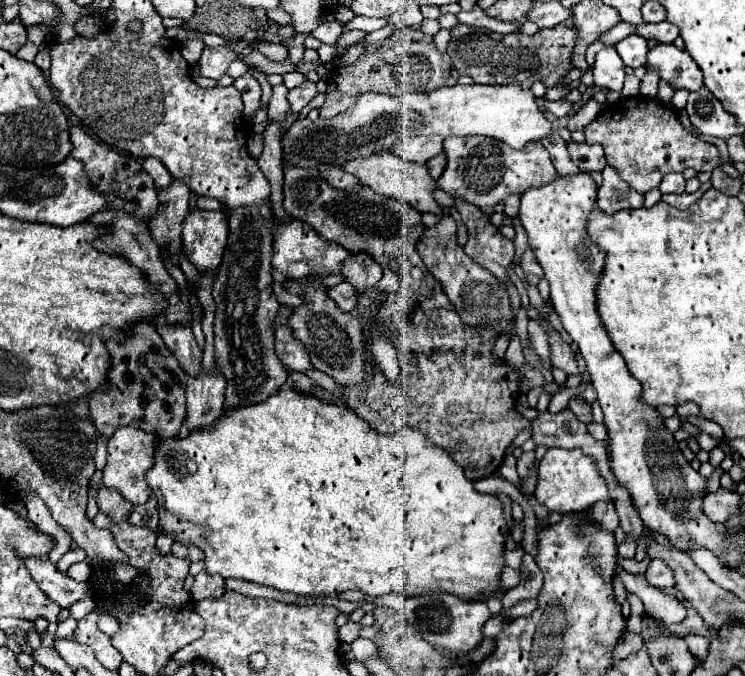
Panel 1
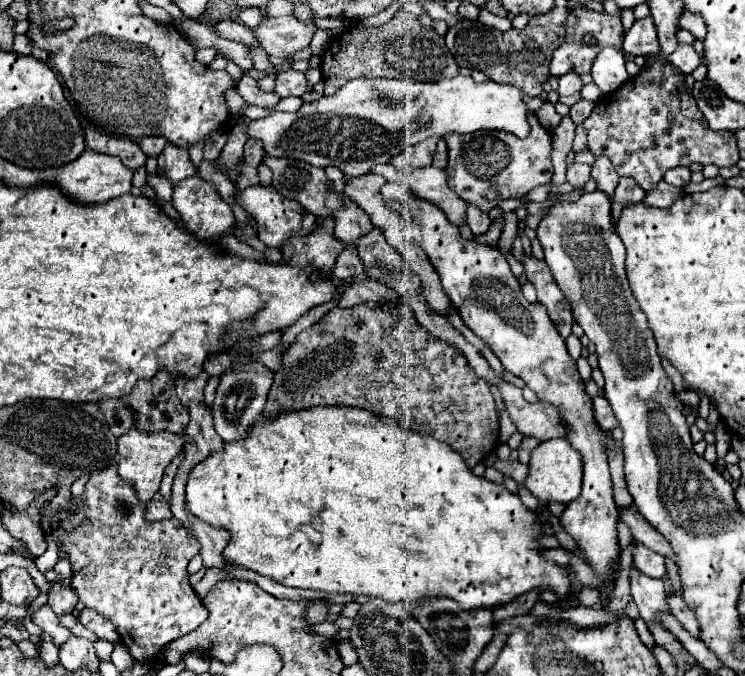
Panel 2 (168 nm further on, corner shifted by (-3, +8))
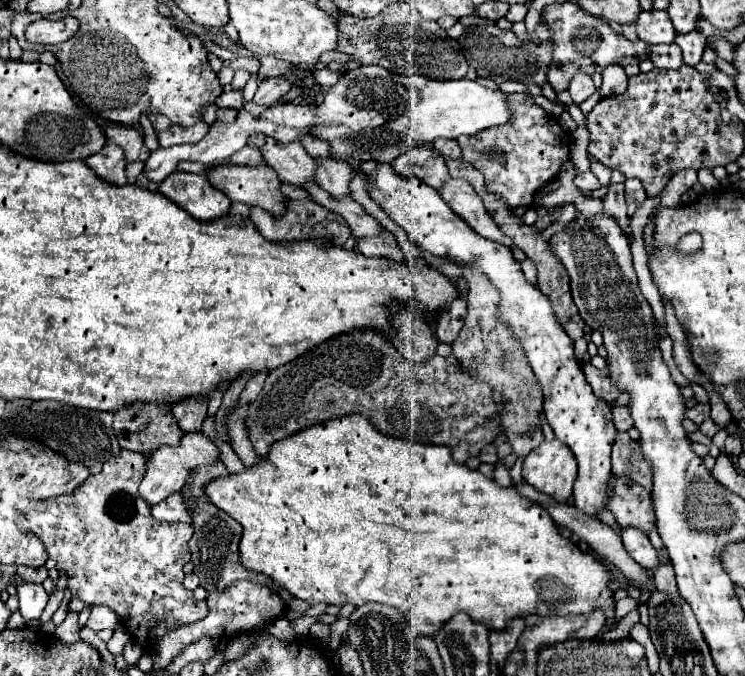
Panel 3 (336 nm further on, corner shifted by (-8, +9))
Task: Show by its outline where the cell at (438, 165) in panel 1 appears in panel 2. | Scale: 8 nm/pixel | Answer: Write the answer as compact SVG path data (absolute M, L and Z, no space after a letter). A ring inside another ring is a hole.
M440 138L440 142L438 142L438 148L436 148L436 154L434 154L434 162L432 164L436 168L446 168L446 164L448 164L448 150L446 150L444 138Z

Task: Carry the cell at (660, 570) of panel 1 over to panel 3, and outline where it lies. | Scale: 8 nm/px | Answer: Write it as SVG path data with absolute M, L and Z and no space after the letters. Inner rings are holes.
M623 529L621 539L629 555L645 569L655 569L659 565L659 557L655 547L651 545L647 533L641 533L639 529Z

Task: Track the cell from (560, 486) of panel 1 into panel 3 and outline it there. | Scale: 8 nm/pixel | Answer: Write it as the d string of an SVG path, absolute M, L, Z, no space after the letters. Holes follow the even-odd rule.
M543 441L523 459L523 479L551 495L553 499L565 503L573 493L573 483L577 479L577 461L571 449L561 441Z

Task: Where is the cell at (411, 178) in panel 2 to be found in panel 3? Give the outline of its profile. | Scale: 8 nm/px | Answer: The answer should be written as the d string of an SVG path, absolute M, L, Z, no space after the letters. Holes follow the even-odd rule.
M449 177L443 185L443 189L439 191L441 197L445 199L445 203L481 237L503 243L505 247L513 247L513 241L503 235L503 231L495 225L495 221L491 219L491 215L487 213L481 197L475 193L475 189L463 181L463 179L453 179Z

